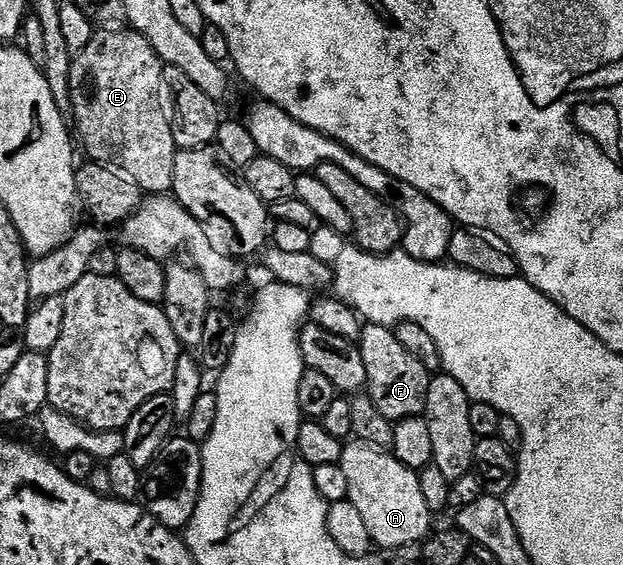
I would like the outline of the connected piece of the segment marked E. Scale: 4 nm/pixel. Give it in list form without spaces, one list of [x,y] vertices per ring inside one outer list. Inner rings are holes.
[[[99,29],[89,45],[72,58],[69,69],[69,111],[75,114],[73,127],[87,150],[86,158],[114,167],[155,197],[171,191],[177,150],[173,141],[175,106],[163,76],[164,66],[153,45],[136,31]]]

